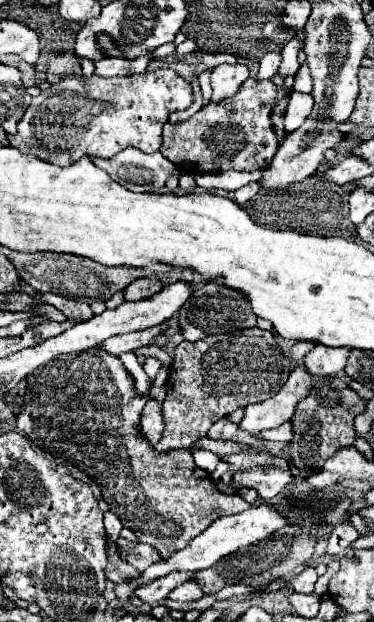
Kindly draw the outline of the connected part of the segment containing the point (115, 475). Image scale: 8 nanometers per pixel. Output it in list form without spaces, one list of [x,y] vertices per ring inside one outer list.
[[[101,348],[59,356],[27,376],[23,408],[17,416],[17,430],[41,450],[77,466],[81,472],[87,472],[87,476],[99,484],[109,510],[119,516],[123,526],[133,530],[139,542],[151,544],[161,556],[169,556],[169,552],[177,552],[177,548],[189,544],[193,536],[199,536],[213,520],[233,514],[233,504],[247,502],[235,494],[221,492],[213,480],[207,478],[209,474],[195,466],[191,452],[157,452],[153,446],[145,444],[139,434],[139,416],[149,396],[139,396],[133,384],[135,382],[129,378],[121,360]]]

